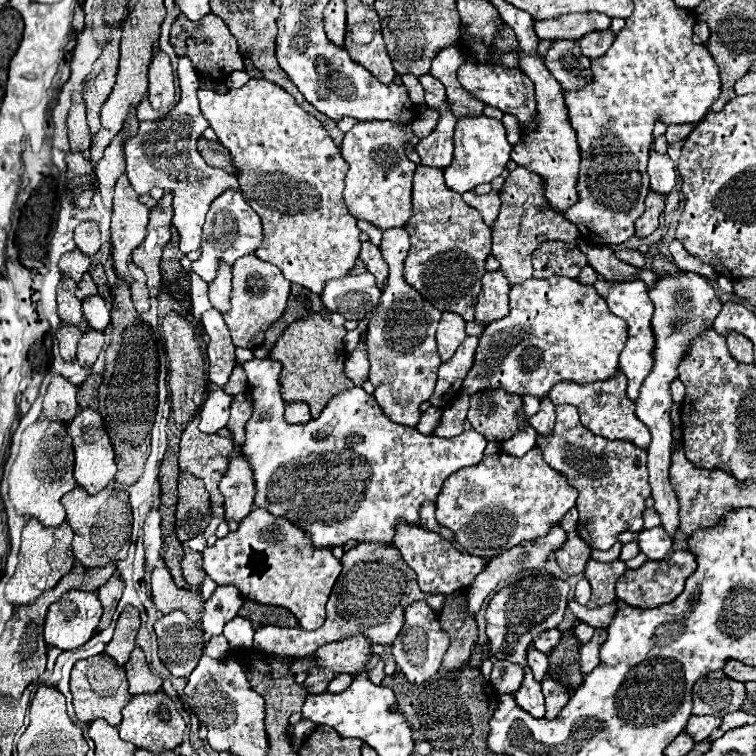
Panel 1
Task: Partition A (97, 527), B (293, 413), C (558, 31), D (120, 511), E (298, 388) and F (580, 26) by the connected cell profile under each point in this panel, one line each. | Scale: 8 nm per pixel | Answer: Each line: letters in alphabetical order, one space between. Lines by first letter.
A D
B
C F
E

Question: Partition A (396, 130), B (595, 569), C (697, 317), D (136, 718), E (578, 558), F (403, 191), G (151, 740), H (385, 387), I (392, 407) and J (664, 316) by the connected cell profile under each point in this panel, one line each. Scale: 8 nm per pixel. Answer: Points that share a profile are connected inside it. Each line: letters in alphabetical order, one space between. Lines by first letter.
A F
B
C J
D G
E
H I

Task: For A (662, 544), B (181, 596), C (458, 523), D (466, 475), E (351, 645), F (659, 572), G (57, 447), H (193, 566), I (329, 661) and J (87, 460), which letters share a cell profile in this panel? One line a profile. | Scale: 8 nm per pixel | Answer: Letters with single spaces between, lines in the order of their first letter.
A
B
C D
E I
F
G
H
J

